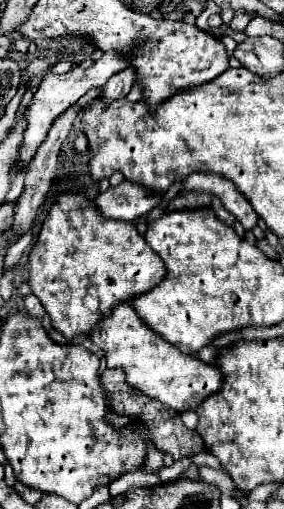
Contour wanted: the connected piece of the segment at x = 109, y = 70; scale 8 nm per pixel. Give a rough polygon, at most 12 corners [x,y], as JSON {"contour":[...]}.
{"contour":[[103,53],[91,69],[47,75],[27,109],[19,167],[29,163],[55,117],[127,67]]}

